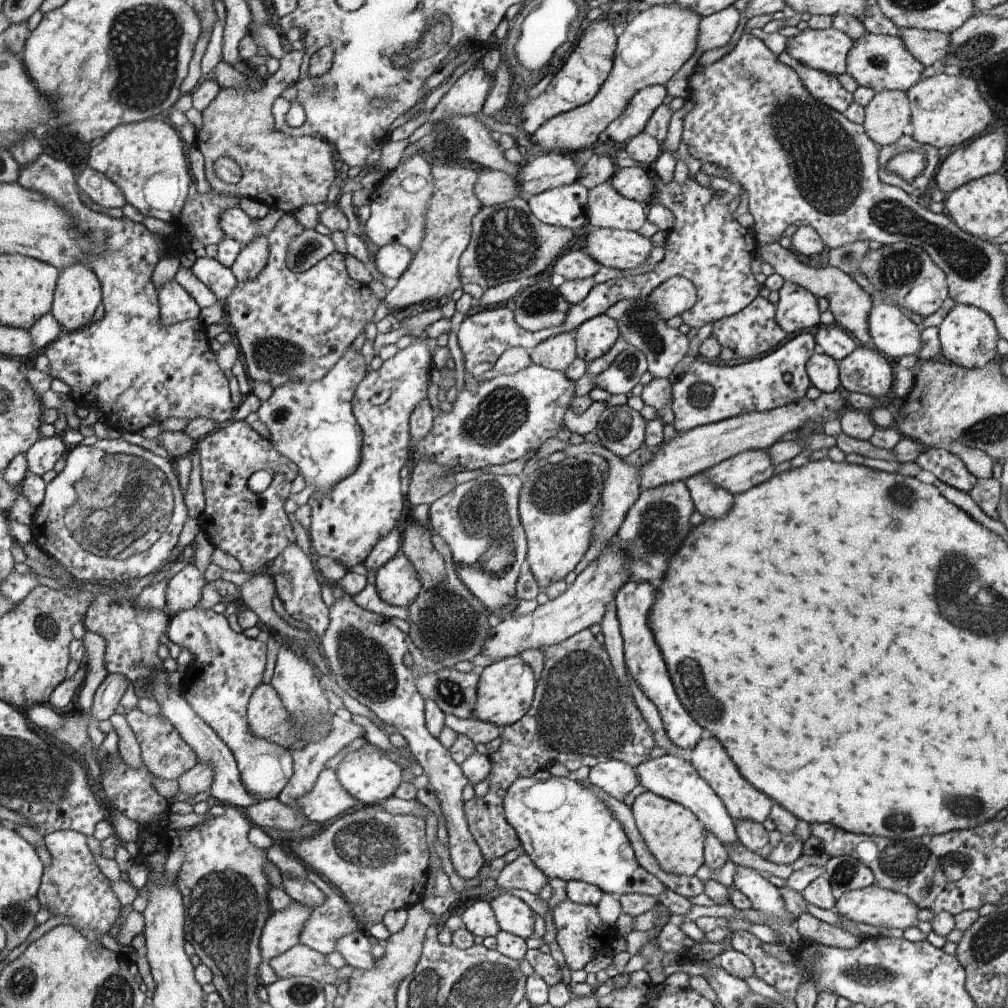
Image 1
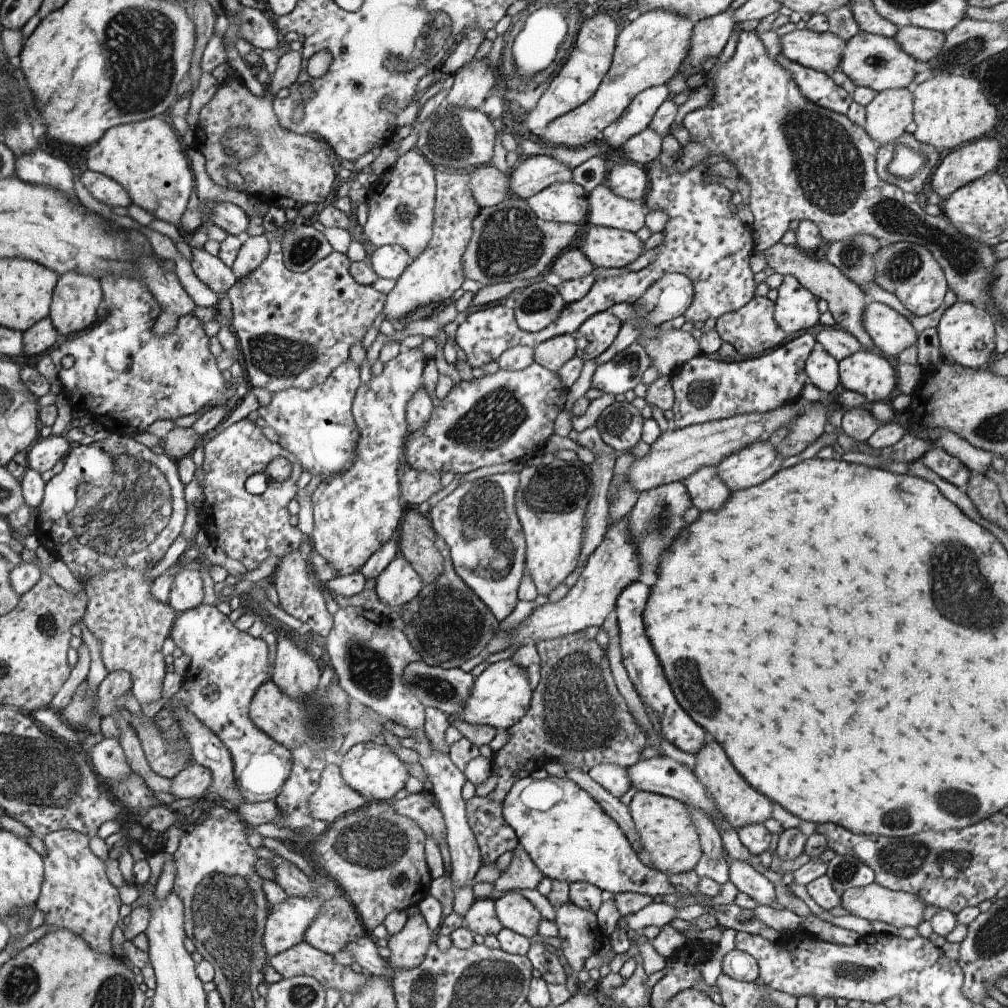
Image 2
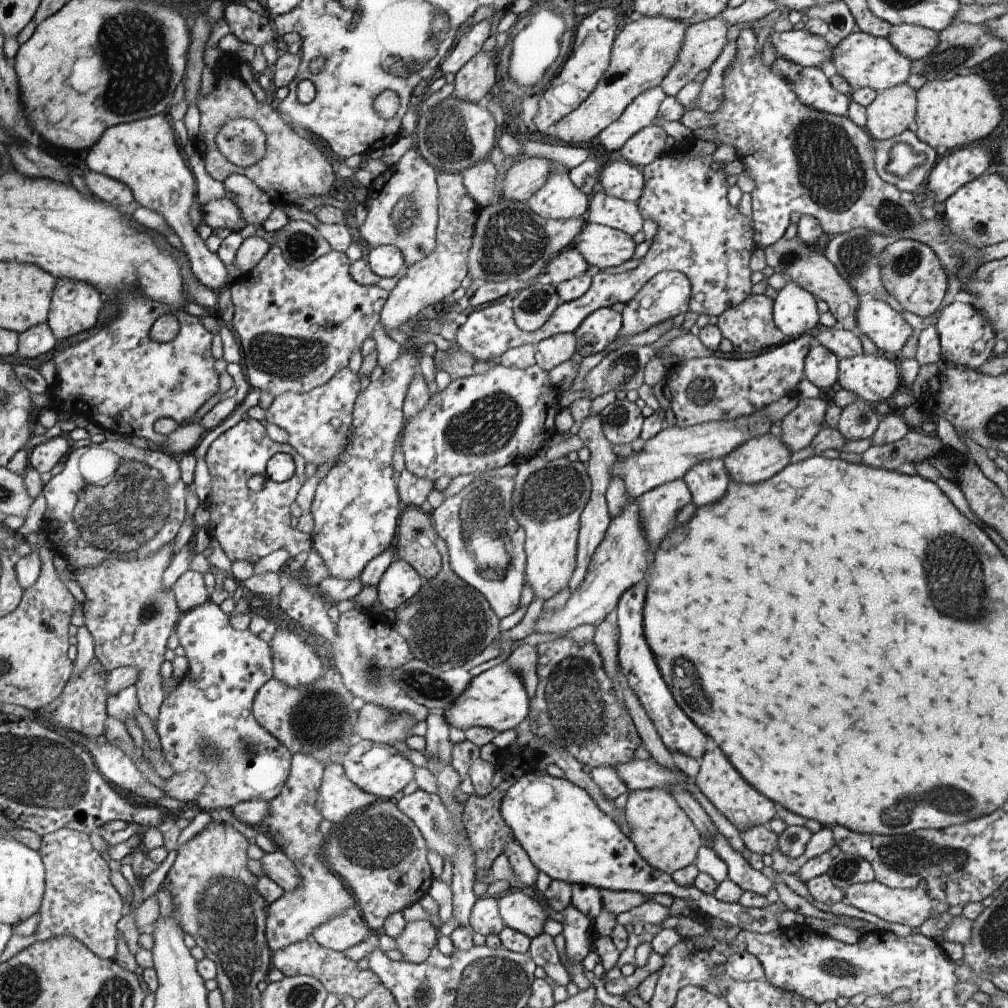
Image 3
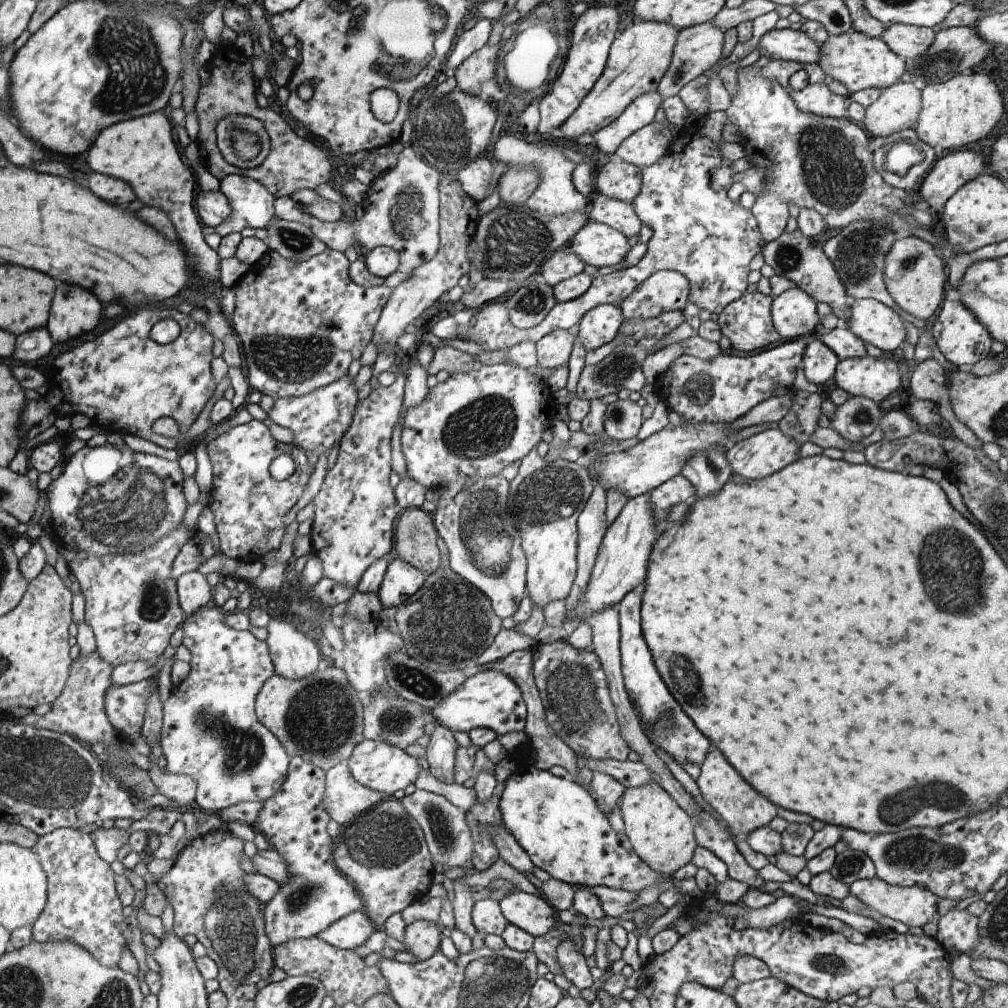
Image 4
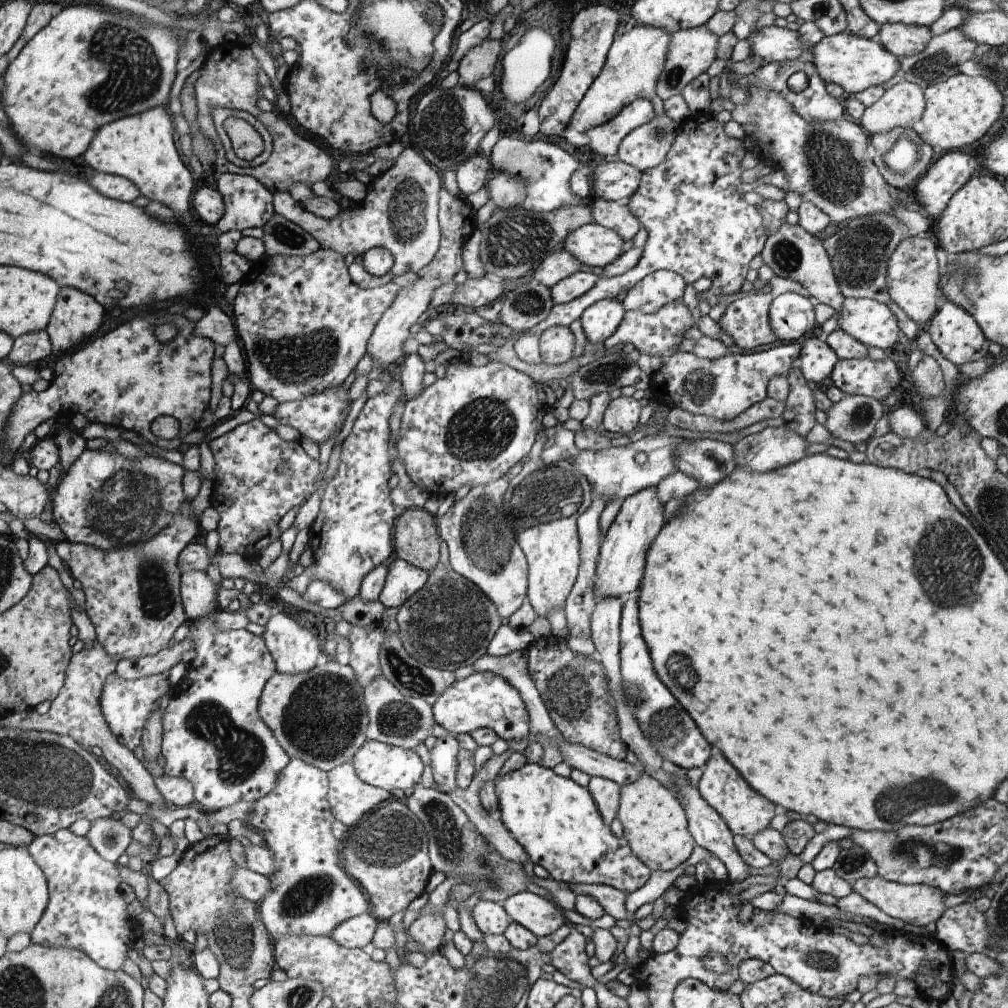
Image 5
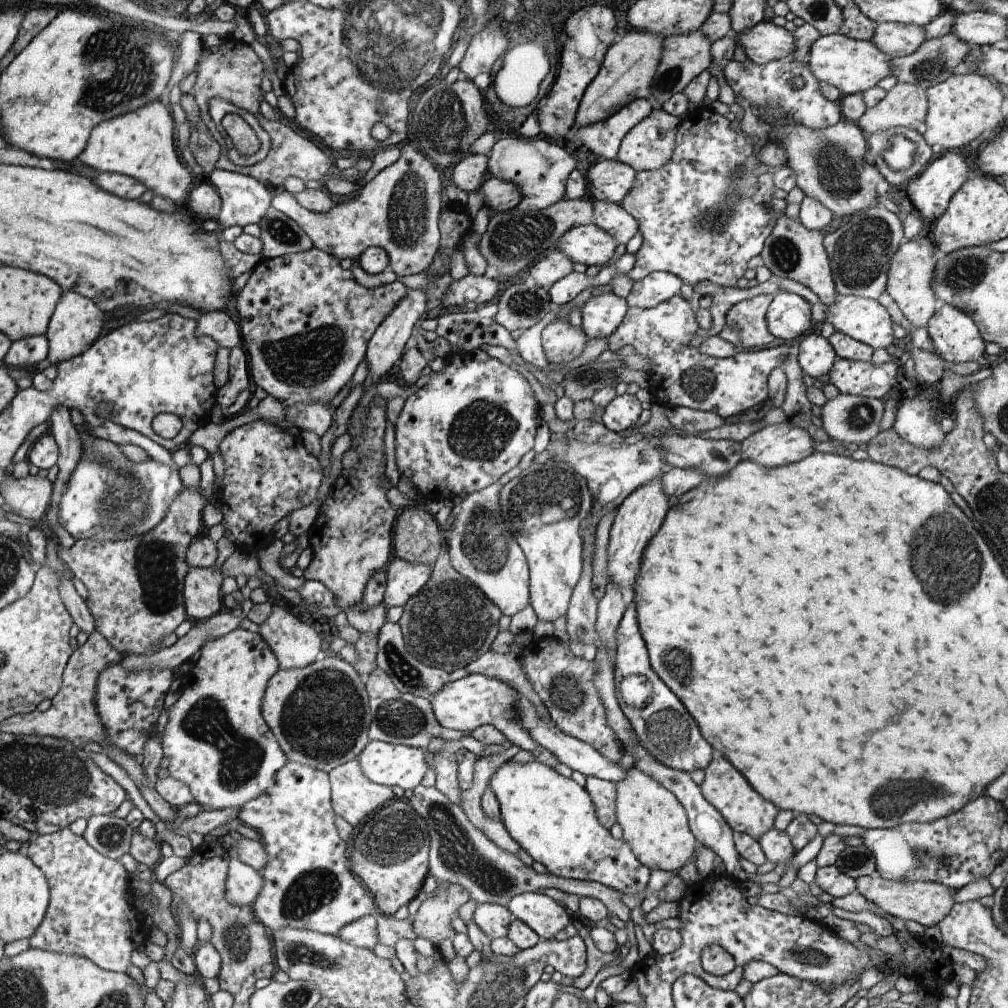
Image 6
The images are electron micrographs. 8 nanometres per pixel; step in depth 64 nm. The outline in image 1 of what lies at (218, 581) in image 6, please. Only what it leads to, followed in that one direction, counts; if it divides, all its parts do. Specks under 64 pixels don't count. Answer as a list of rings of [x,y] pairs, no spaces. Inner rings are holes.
[[[190,562],[186,568],[173,576],[166,589],[166,610],[172,615],[193,609],[202,598],[202,586],[206,584],[204,576]]]

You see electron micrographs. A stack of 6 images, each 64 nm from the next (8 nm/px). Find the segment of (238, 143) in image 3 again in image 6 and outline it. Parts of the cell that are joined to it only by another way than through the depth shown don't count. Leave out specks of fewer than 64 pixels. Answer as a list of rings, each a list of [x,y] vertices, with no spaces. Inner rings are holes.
[[[213,98],[209,105],[210,117],[212,117],[214,120],[216,128],[228,146],[228,158],[234,165],[240,167],[254,166],[254,164],[262,162],[262,160],[268,156],[268,152],[270,152],[270,146],[272,146],[272,139],[270,138],[270,135],[262,128],[258,122],[258,119],[254,117],[253,114],[247,110],[238,109],[236,106],[234,106],[234,104],[230,104],[230,102],[222,100],[222,98]],[[226,114],[238,114],[238,116],[240,116],[243,120],[246,120],[246,122],[252,127],[252,130],[256,132],[258,139],[262,140],[262,142],[266,142],[266,140],[268,140],[268,144],[262,144],[262,146],[260,146],[260,150],[254,154],[248,156],[238,154],[237,149],[234,148],[232,144],[232,140],[230,140],[230,136],[225,134],[220,127],[220,122],[222,122],[222,118],[224,118]]]

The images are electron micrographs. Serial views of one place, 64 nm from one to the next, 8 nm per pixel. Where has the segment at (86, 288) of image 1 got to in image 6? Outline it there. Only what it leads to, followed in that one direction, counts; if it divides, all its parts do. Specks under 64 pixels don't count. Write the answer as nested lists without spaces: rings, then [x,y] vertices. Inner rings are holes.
[[[66,290],[58,302],[56,312],[53,314],[53,321],[49,323],[49,329],[45,336],[49,343],[47,363],[56,366],[58,362],[78,357],[78,354],[85,353],[93,346],[96,338],[100,336],[104,325],[104,311],[84,295],[76,291]]]

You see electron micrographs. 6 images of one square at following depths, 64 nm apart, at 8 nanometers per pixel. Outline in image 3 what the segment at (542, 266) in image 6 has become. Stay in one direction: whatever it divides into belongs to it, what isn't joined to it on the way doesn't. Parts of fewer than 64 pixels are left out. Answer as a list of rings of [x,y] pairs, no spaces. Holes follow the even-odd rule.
[[[574,248],[561,250],[546,266],[544,274],[552,280],[552,285],[586,273],[589,264],[584,257]]]

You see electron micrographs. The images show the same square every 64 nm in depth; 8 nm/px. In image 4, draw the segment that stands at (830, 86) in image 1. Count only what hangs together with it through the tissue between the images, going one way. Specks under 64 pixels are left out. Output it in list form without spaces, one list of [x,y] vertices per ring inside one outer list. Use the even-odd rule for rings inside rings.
[[[771,59],[770,63],[760,69],[762,75],[782,84],[791,94],[796,106],[806,114],[835,119],[848,118],[847,111],[850,98],[835,95],[828,86],[828,77],[818,63],[799,63]],[[797,70],[808,73],[808,85],[796,91],[790,88],[788,79]]]

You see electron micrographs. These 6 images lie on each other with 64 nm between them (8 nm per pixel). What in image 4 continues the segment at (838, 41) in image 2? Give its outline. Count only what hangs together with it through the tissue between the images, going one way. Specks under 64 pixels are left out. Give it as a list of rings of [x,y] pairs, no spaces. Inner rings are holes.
[[[771,29],[760,37],[759,51],[761,56],[770,56],[771,59],[783,61],[796,61],[799,63],[818,63],[819,44],[808,38],[801,30]]]

